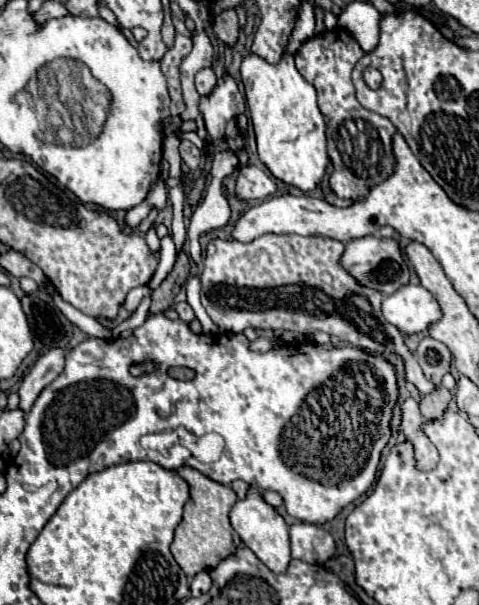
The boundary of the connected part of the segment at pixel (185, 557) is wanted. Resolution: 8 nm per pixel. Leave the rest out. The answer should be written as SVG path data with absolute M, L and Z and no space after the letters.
M185 466L177 472L191 486L191 500L185 504L183 520L175 530L175 540L171 544L171 554L177 560L177 564L181 566L181 570L189 578L193 578L197 572L213 570L223 558L231 556L239 548L241 538L237 536L237 532L229 524L229 512L231 512L233 504L237 502L237 494L229 486L211 480L205 474L197 472L189 466Z

